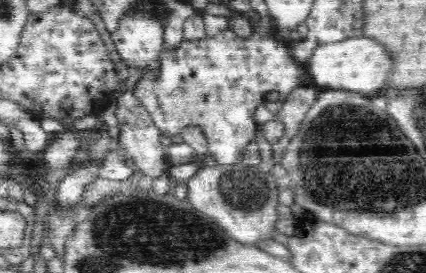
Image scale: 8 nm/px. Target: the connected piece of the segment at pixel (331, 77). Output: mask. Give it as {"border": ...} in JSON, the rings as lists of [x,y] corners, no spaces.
{"border":[[[352,36],[340,42],[315,46],[307,66],[308,77],[319,89],[348,90],[360,94],[374,94],[382,88],[384,80],[392,70],[392,60],[388,52],[374,40],[362,36]]]}

